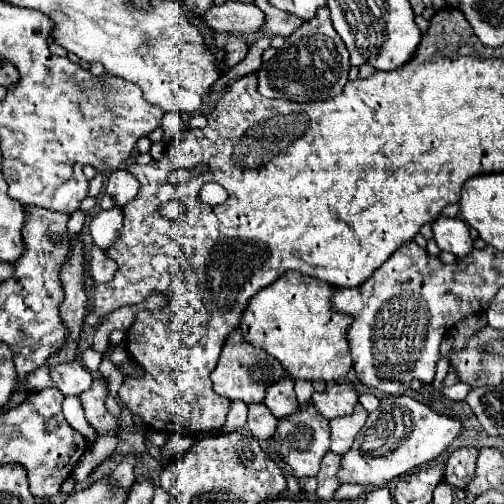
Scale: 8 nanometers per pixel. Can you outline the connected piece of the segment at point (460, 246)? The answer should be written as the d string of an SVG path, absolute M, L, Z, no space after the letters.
M439 217L437 221L433 221L433 239L441 247L441 251L449 251L455 257L465 257L473 249L469 227L457 217Z

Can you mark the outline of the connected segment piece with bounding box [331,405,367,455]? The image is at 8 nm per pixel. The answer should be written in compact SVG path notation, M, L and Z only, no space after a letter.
M355 405L355 411L349 417L331 421L331 451L343 455L351 449L355 435L367 421L367 411L361 405Z

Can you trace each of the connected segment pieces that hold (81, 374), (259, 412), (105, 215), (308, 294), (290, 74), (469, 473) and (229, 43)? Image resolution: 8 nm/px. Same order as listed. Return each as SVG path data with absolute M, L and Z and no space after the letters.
M71 361L69 365L59 365L57 369L53 369L51 379L65 397L79 397L93 383L93 375L77 361Z
M249 405L249 421L247 421L249 431L253 433L255 439L259 441L269 441L275 433L277 427L277 419L273 417L273 413L269 413L269 409L263 405Z
M111 207L107 211L99 211L89 229L91 229L91 237L93 237L93 243L99 245L101 249L107 249L115 237L117 237L117 229L121 227L121 221L123 221L123 213L119 207Z
M287 273L253 295L239 329L247 341L279 359L293 379L323 379L325 383L335 383L353 367L347 341L353 317L335 311L331 297L331 285L309 281L309 277L301 277L301 273Z
M319 9L311 21L305 21L291 37L285 39L285 45L277 51L273 59L261 65L257 71L257 91L263 97L283 97L297 103L321 101L337 97L349 75L349 51L345 49L341 37L329 21L329 9Z
M457 447L447 459L445 481L457 489L467 487L477 469L477 455L479 451L475 447Z
M215 33L215 41L217 41L217 47L221 47L221 49L225 49L225 63L229 65L229 67L233 67L233 65L237 65L239 61L243 61L243 57L247 55L247 41L243 41L243 39L239 39L239 37L235 37L235 35L223 35L223 33Z

